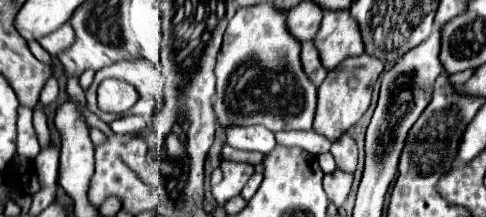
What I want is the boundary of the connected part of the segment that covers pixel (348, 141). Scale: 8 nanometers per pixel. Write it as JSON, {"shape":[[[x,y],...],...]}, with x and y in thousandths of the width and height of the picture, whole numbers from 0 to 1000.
{"shape":[[[708,618],[708,636],[700,636],[700,654],[687,654],[683,682],[679,682],[687,737],[691,737],[691,765],[708,793],[728,793],[733,783],[733,737],[737,737],[737,682],[733,682],[733,654]]]}

